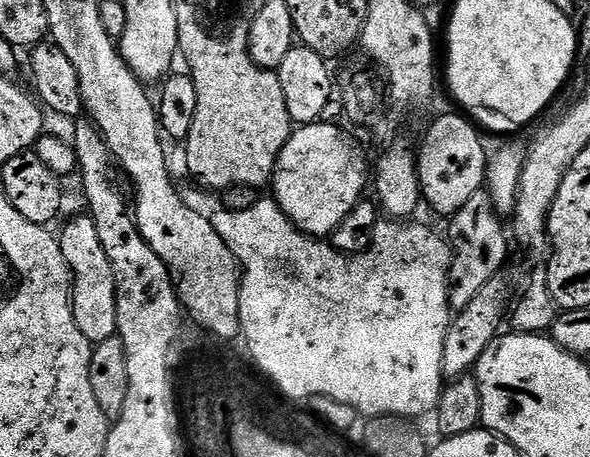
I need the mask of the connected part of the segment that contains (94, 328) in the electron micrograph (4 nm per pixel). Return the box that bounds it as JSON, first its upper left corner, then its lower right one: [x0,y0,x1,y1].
[60,214,118,346]

